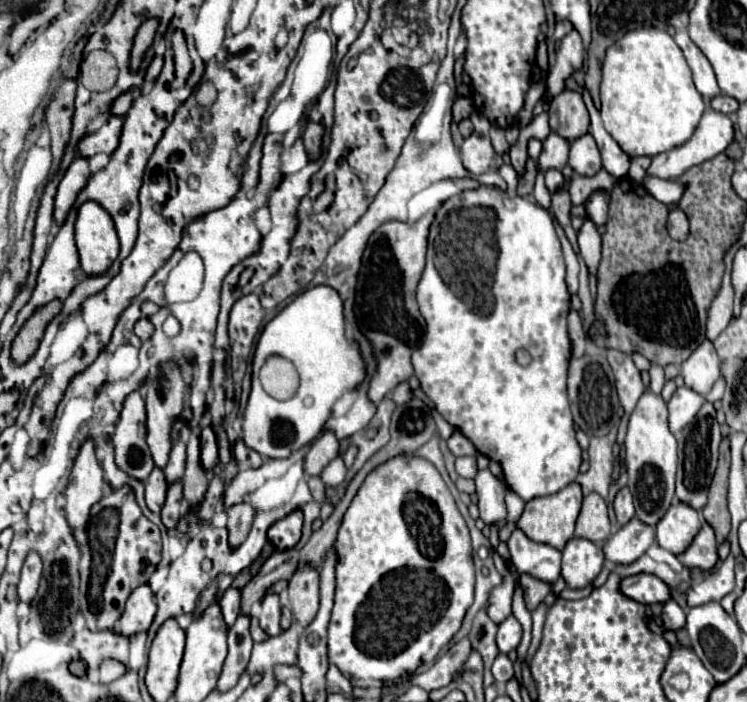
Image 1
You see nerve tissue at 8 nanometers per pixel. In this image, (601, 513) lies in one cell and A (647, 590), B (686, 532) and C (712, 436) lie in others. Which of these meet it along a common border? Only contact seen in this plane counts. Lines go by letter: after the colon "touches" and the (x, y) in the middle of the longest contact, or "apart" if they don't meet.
A: apart
B: apart
C: apart

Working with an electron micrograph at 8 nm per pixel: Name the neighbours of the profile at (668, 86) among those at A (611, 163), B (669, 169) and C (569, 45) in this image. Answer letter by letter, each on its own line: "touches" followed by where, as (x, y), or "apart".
A: touches (611, 135)
B: touches (684, 141)
C: apart

